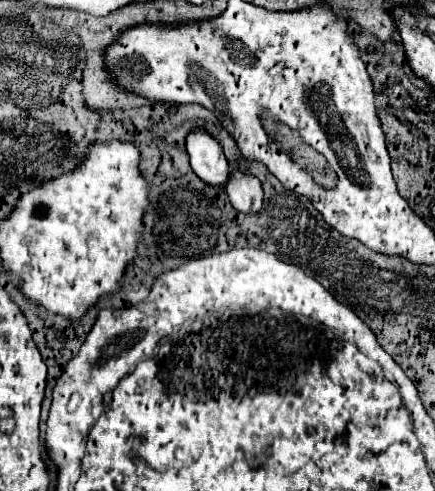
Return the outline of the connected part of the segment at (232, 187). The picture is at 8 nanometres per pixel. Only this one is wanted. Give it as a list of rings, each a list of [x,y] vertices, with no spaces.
[[[233,170],[227,184],[225,184],[225,192],[237,212],[257,214],[261,210],[263,190],[261,190],[259,178],[255,178],[253,174]]]

